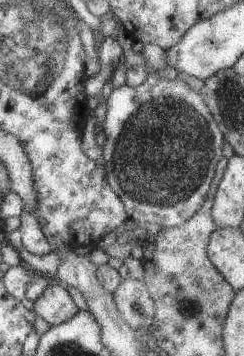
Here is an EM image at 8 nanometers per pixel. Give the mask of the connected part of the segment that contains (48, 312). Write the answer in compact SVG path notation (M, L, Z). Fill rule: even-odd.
M56 281L44 288L40 296L32 301L32 306L36 316L40 316L50 327L68 320L78 311L64 285Z

